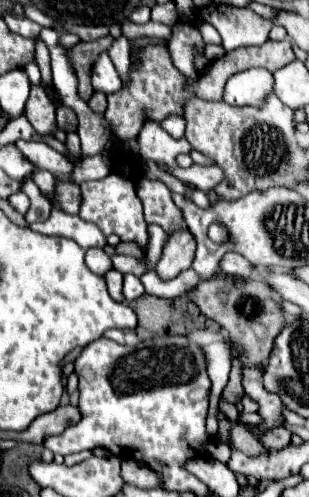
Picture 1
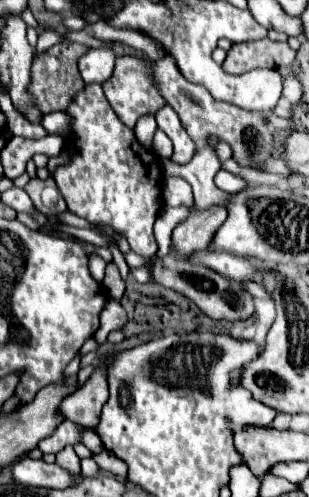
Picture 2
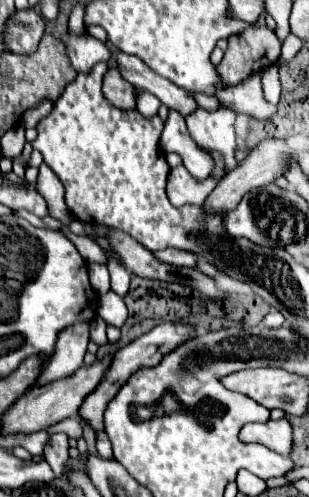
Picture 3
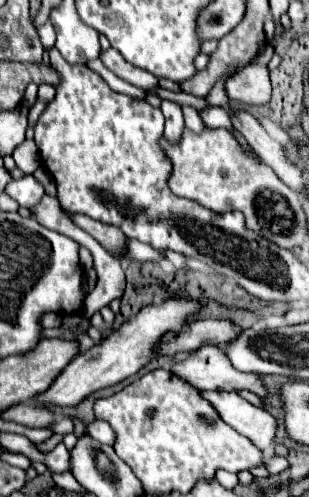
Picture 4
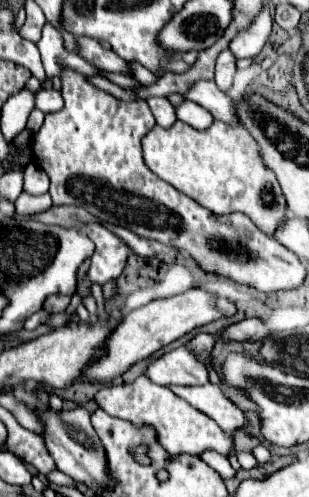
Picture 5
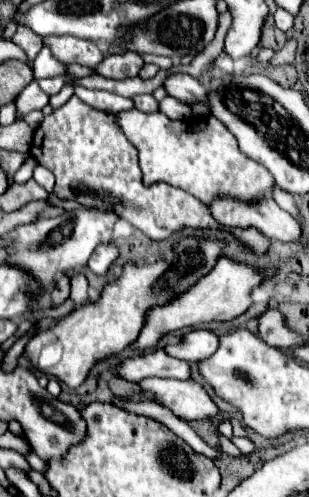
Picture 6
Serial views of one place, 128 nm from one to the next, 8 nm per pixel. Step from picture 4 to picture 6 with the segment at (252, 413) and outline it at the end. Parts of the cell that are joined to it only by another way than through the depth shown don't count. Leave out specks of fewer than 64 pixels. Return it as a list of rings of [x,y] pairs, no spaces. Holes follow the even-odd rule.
[[[152,378],[142,380],[140,388],[148,392],[148,396],[156,396],[160,404],[168,406],[182,420],[214,420],[220,416],[220,408],[200,382]]]

